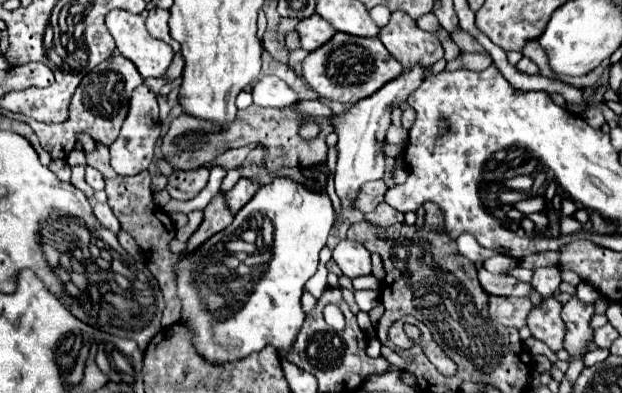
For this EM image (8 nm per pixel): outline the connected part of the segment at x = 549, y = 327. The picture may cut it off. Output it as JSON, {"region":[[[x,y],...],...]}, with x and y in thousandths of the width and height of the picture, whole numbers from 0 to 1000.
{"region":[[[892,756],[873,761],[870,776],[854,786],[847,807],[847,832],[854,837],[854,852],[867,868],[873,868],[889,898],[905,888],[908,863],[908,822],[902,812],[905,771],[899,771]]]}

